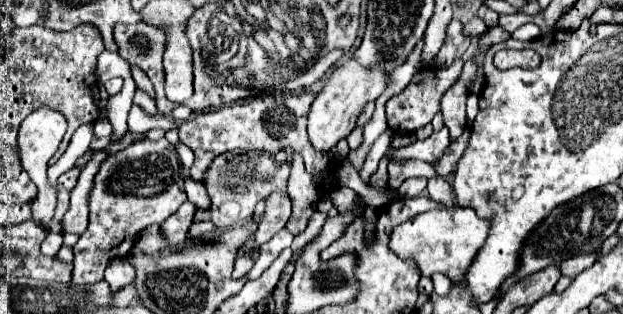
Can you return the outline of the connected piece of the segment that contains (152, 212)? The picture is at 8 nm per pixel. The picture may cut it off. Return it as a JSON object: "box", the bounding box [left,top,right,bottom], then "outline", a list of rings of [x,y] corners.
{"box":[73,140,185,284],"outline":[[[141,140],[125,150],[109,154],[95,174],[89,192],[89,226],[73,246],[73,284],[99,282],[113,256],[127,256],[135,236],[149,224],[161,224],[185,202],[181,166],[175,148],[165,140]]]}

